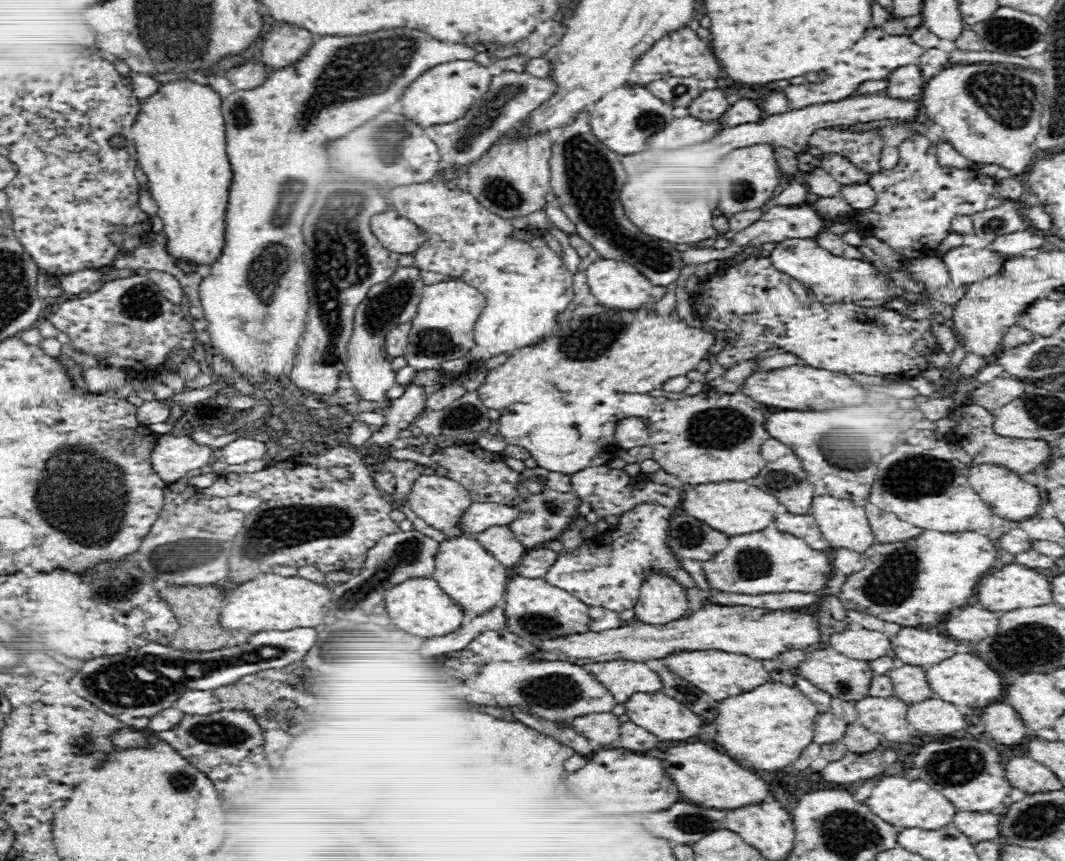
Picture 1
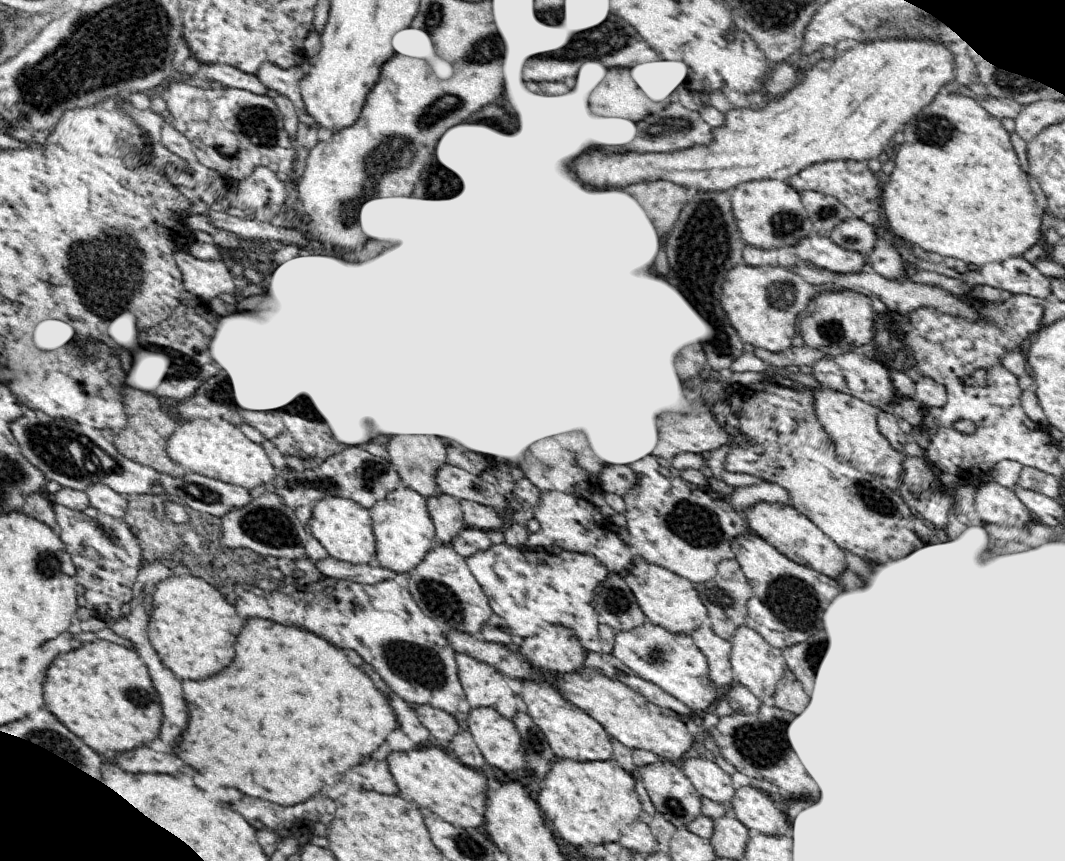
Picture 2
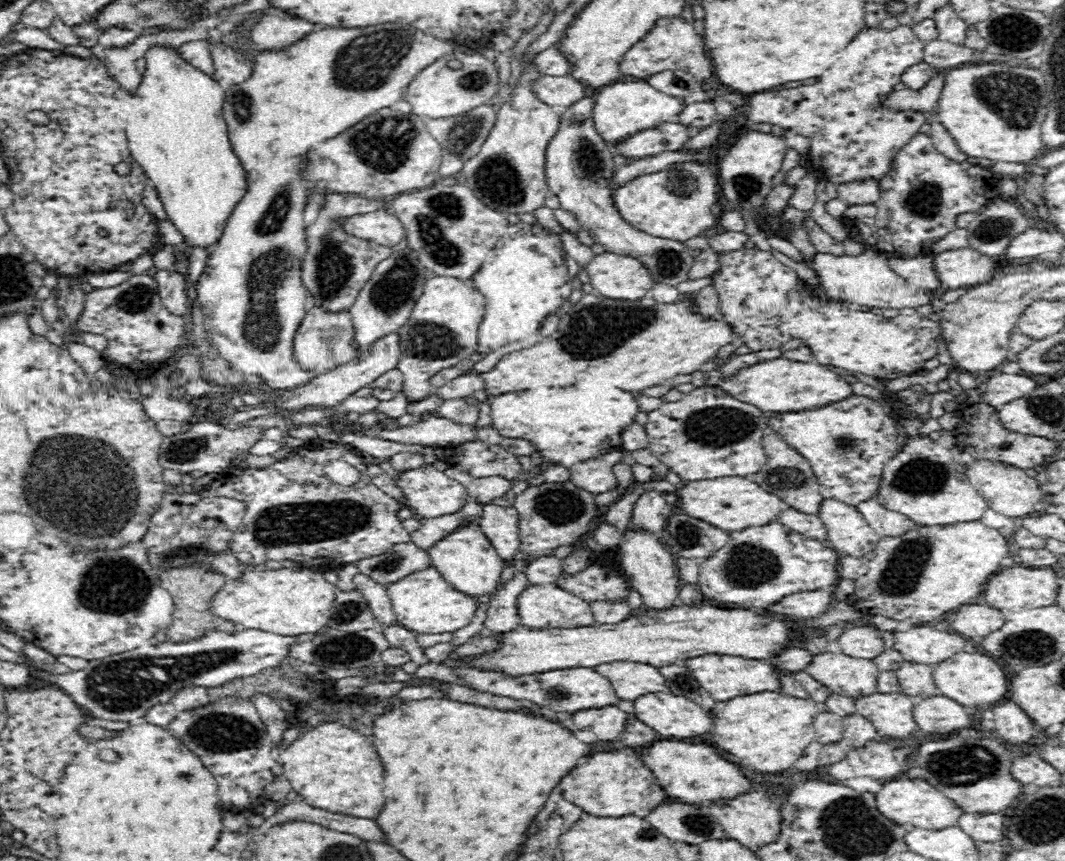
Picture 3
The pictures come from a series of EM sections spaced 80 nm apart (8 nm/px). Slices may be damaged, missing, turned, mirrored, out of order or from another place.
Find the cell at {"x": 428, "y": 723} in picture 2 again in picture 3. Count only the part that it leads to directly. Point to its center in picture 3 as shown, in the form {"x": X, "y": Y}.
{"x": 608, "y": 722}

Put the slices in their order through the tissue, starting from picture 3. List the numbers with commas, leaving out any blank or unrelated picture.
3, 1, 2

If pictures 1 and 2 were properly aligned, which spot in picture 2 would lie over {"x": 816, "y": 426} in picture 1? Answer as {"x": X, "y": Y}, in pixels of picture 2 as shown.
{"x": 780, "y": 569}

